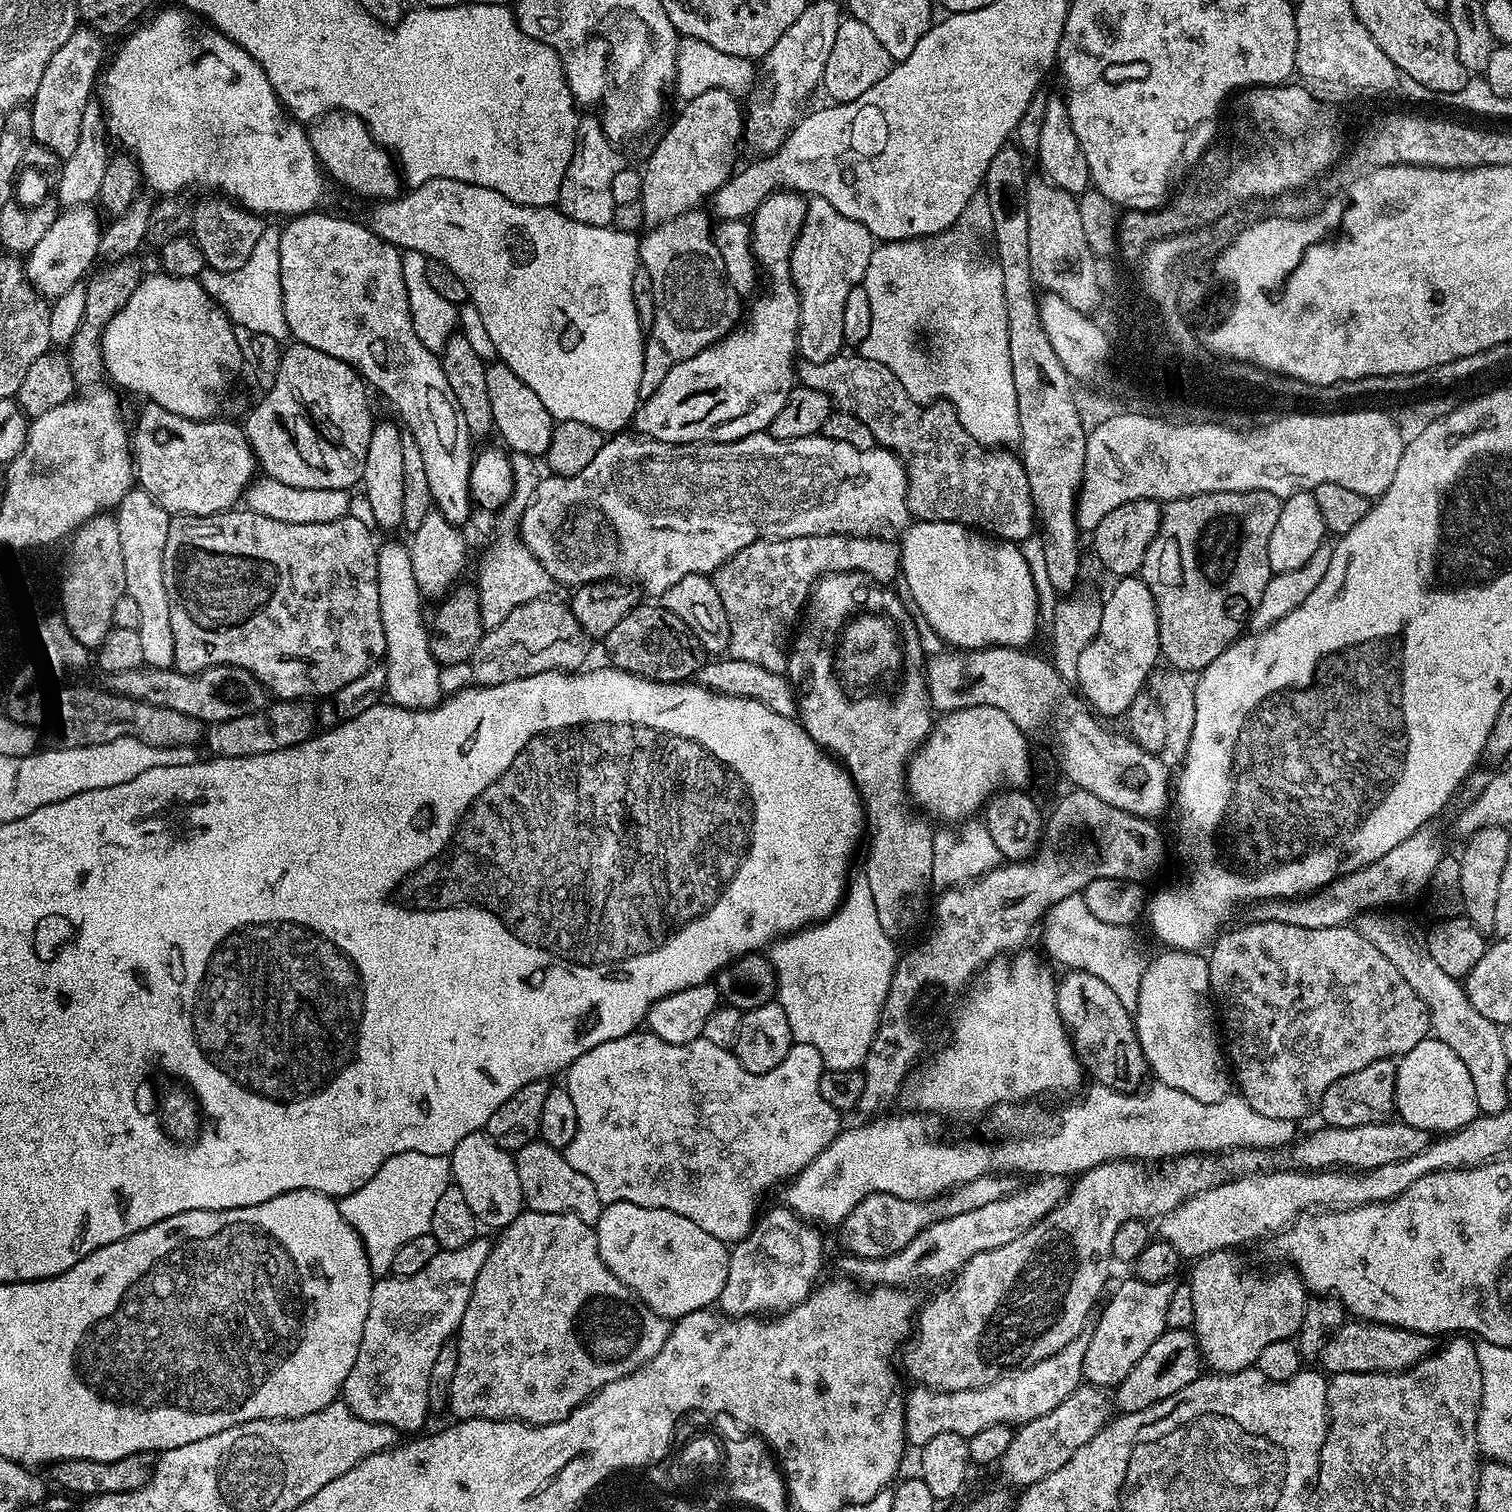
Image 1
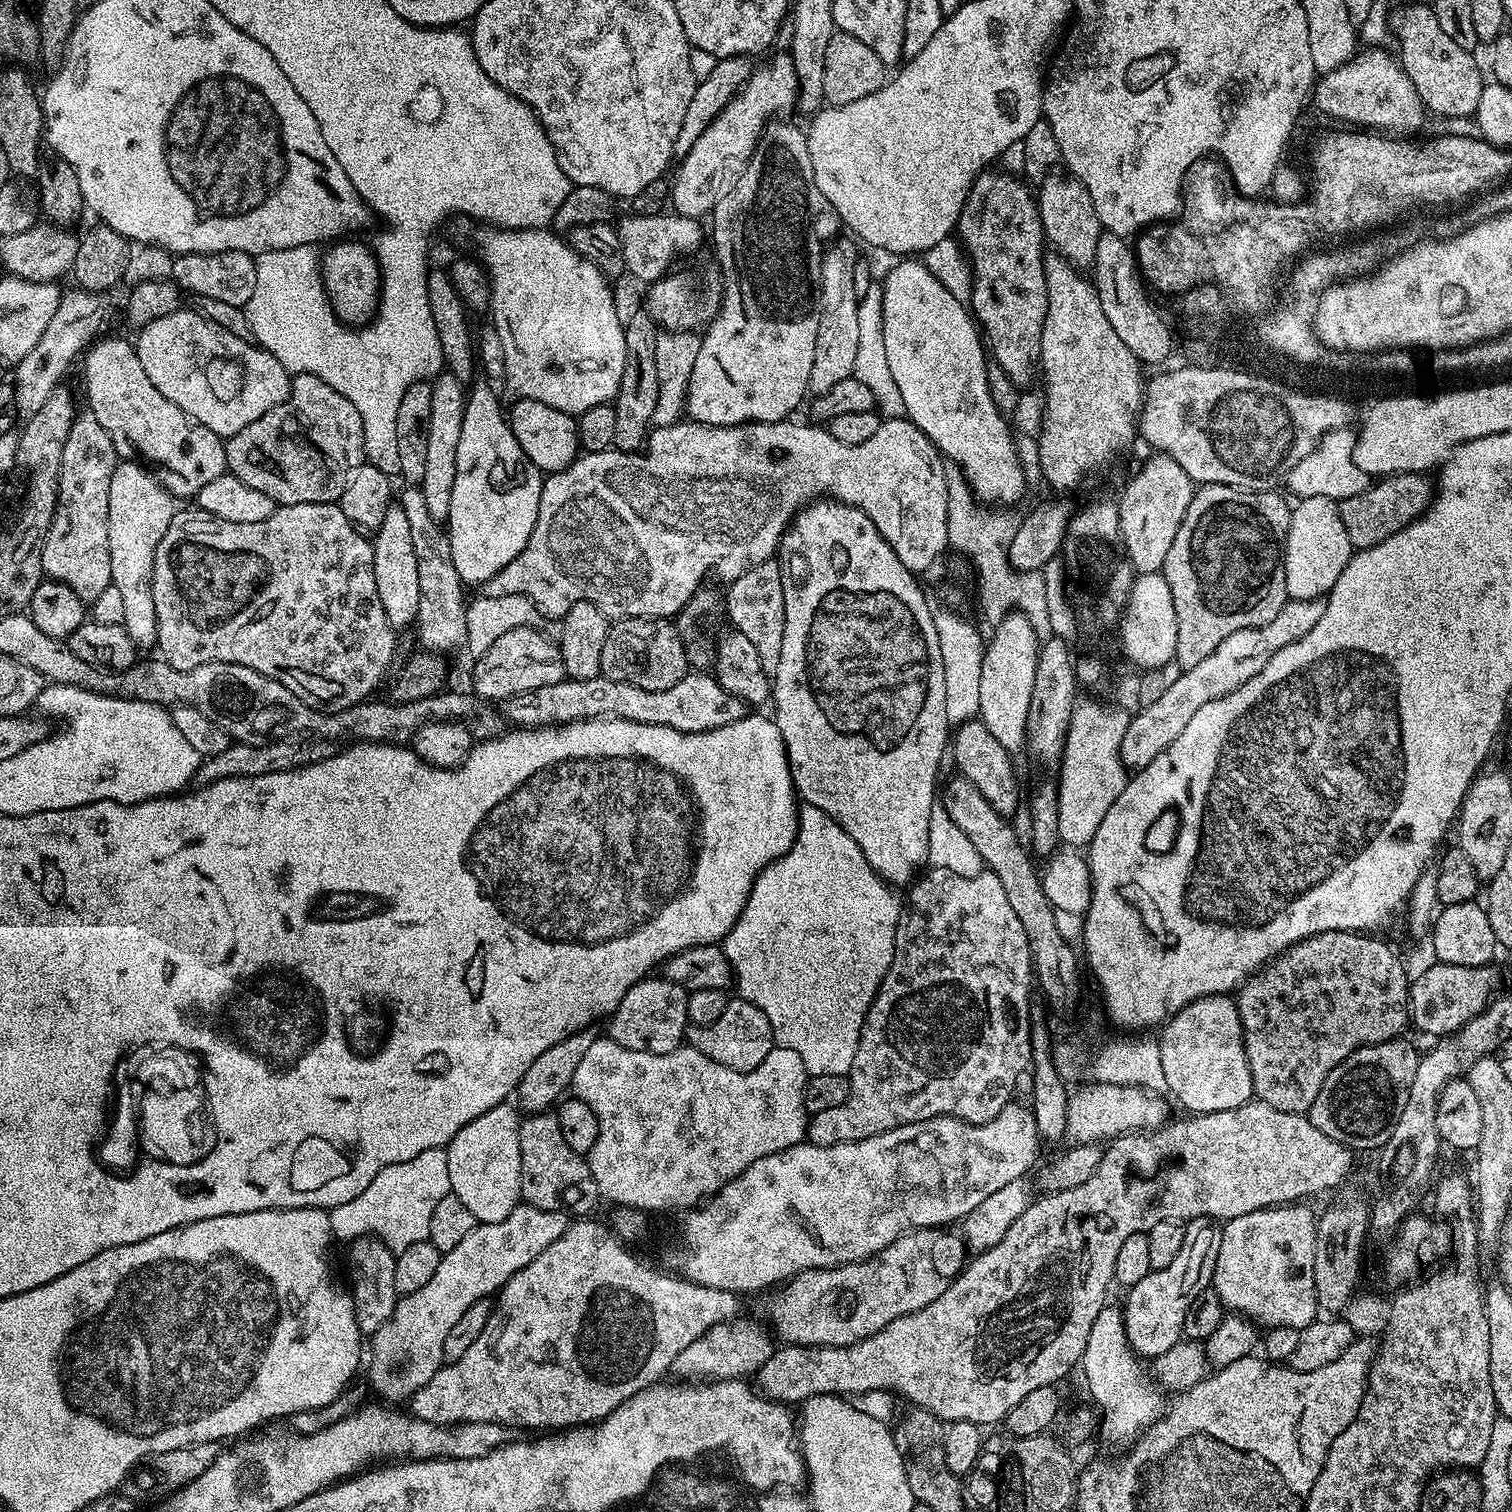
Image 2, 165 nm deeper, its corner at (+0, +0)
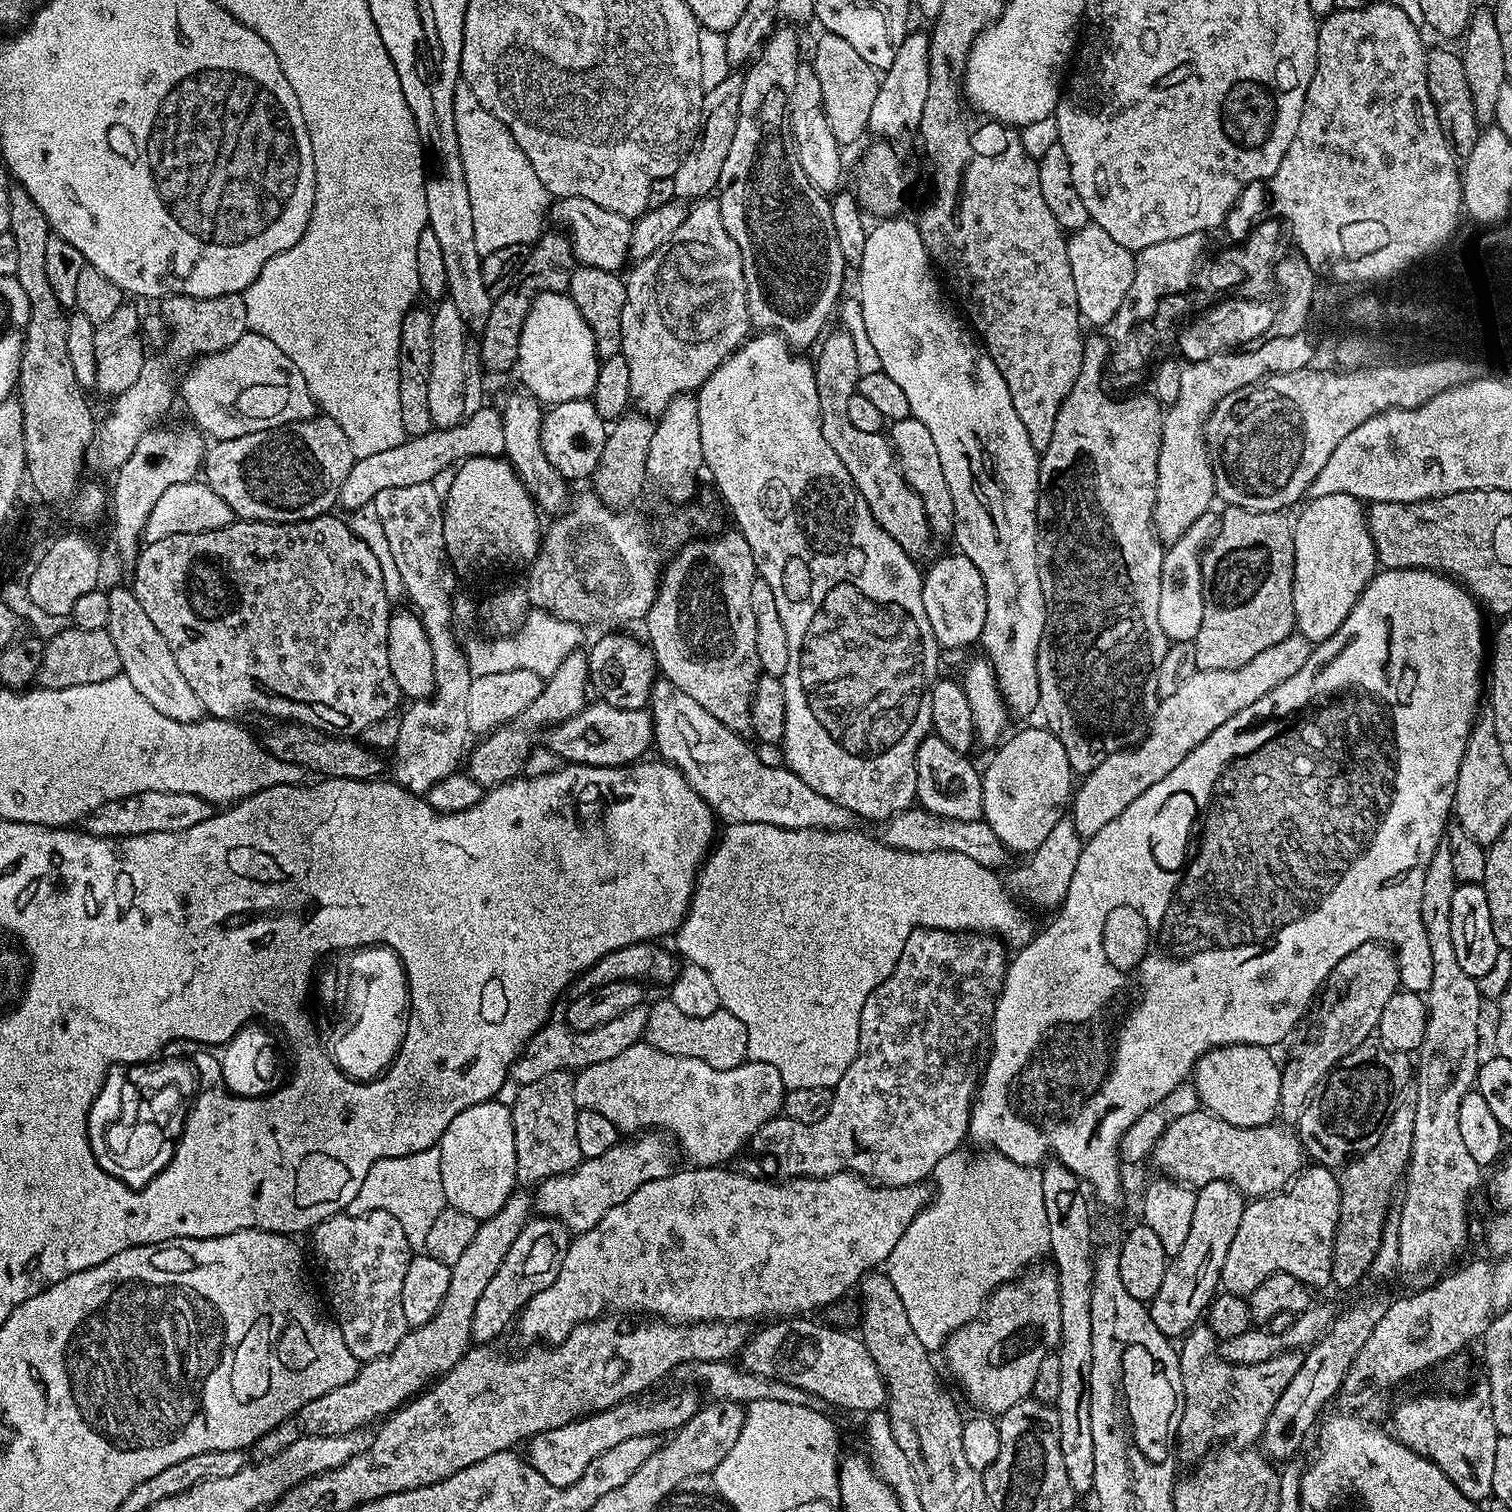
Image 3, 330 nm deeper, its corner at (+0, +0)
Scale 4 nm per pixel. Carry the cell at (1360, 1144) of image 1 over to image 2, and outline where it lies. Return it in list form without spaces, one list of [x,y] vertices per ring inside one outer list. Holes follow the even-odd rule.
[[[1251,1099],[1248,1103],[1238,1106],[1234,1110],[1222,1110],[1221,1112],[1206,1112],[1203,1114],[1188,1114],[1185,1120],[1173,1119],[1162,1128],[1147,1134],[1129,1134],[1118,1136],[1107,1145],[1102,1162],[1098,1164],[1098,1170],[1090,1174],[1090,1179],[1082,1182],[1082,1186],[1074,1186],[1074,1190],[1062,1190],[1061,1192],[1049,1192],[1041,1195],[1041,1200],[1033,1199],[1026,1210],[1006,1230],[1002,1242],[998,1242],[993,1248],[987,1248],[984,1252],[975,1255],[965,1263],[964,1271],[952,1281],[930,1306],[922,1306],[922,1310],[914,1310],[902,1318],[894,1318],[890,1326],[882,1326],[878,1334],[870,1338],[862,1338],[862,1342],[854,1342],[850,1346],[802,1346],[801,1344],[784,1344],[777,1347],[770,1358],[754,1374],[754,1384],[761,1396],[785,1406],[796,1406],[808,1400],[814,1395],[832,1395],[843,1398],[861,1396],[870,1390],[882,1390],[890,1392],[897,1397],[905,1396],[909,1405],[925,1408],[926,1411],[934,1413],[941,1422],[954,1420],[965,1420],[974,1422],[981,1426],[987,1424],[999,1425],[1007,1413],[1018,1405],[1026,1394],[1039,1387],[1050,1387],[1059,1385],[1059,1380],[1079,1365],[1084,1359],[1086,1342],[1090,1339],[1090,1329],[1094,1326],[1094,1318],[1106,1306],[1104,1295],[1108,1287],[1114,1284],[1114,1266],[1118,1262],[1118,1250],[1122,1250],[1122,1242],[1130,1238],[1130,1234],[1139,1232],[1148,1233],[1158,1222],[1174,1220],[1187,1222],[1194,1218],[1209,1216],[1217,1222],[1227,1222],[1238,1218],[1242,1214],[1250,1214],[1254,1210],[1263,1208],[1275,1208],[1287,1206],[1293,1202],[1303,1201],[1304,1196],[1316,1196],[1319,1192],[1331,1193],[1339,1189],[1349,1179],[1348,1171],[1352,1168],[1353,1149],[1342,1146],[1342,1142],[1334,1142],[1318,1126],[1308,1121],[1307,1115],[1299,1112],[1283,1112],[1274,1110],[1274,1106],[1266,1106],[1266,1102]]]

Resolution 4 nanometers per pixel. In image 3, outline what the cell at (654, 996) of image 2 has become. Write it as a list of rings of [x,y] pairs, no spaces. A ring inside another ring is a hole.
[[[641,1006],[626,1010],[626,1014],[618,1014],[618,1018],[606,1022],[606,1026],[598,1026],[598,1030],[573,1032],[563,1022],[549,1022],[538,1029],[520,1051],[512,1064],[511,1079],[517,1080],[519,1084],[529,1084],[538,1082],[538,1078],[546,1078],[546,1074],[589,1068],[598,1066],[598,1062],[618,1058],[622,1050],[630,1050],[630,1046],[641,1043],[647,1021],[648,1008]]]

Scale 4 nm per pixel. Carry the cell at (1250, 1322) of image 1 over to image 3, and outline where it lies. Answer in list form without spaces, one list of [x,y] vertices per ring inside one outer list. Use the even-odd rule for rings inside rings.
[[[1318,1163],[1305,1167],[1287,1188],[1245,1203],[1242,1222],[1238,1222],[1230,1250],[1226,1250],[1226,1262],[1222,1262],[1223,1291],[1247,1298],[1270,1274],[1279,1272],[1294,1274],[1312,1290],[1329,1287],[1339,1217],[1337,1173]]]

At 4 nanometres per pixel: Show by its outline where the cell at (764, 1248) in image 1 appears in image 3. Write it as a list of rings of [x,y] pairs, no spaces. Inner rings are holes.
[[[672,1392],[661,1400],[641,1400],[633,1398],[623,1404],[615,1404],[613,1408],[603,1408],[601,1412],[585,1414],[579,1420],[571,1420],[566,1426],[551,1428],[539,1432],[527,1441],[526,1459],[529,1464],[554,1486],[570,1486],[586,1474],[586,1466],[598,1458],[598,1454],[606,1454],[610,1446],[618,1446],[618,1442],[626,1442],[626,1438],[639,1436],[659,1437],[660,1432],[679,1433],[680,1427],[702,1406],[702,1399],[696,1392]]]

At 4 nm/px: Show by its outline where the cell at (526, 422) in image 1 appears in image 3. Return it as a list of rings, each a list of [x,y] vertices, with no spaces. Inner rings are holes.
[[[591,399],[571,400],[551,405],[543,413],[541,422],[542,448],[554,470],[568,482],[587,481],[602,458],[602,446],[606,446],[609,425],[601,418]]]

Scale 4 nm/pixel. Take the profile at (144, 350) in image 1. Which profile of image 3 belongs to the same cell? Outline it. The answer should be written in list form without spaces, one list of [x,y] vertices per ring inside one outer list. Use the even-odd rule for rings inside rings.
[[[250,330],[242,334],[242,338],[234,342],[234,346],[209,356],[201,356],[193,364],[196,365],[185,374],[184,381],[181,384],[179,381],[178,396],[179,399],[180,396],[184,399],[184,404],[192,415],[191,423],[213,441],[242,438],[242,434],[270,430],[283,424],[293,424],[296,420],[310,420],[317,415],[316,401],[312,399],[306,378],[302,378],[298,366],[294,366],[294,362],[290,362],[290,358],[286,358],[286,354],[282,354],[282,350],[278,350],[278,346],[270,342],[270,338],[262,338],[262,334]],[[242,356],[250,356],[252,362],[248,368]],[[260,356],[272,356],[272,360],[276,356],[276,384],[290,380],[290,388],[286,388],[286,392],[280,392],[282,396],[276,396],[276,390],[250,390],[254,378],[258,376],[256,358]]]

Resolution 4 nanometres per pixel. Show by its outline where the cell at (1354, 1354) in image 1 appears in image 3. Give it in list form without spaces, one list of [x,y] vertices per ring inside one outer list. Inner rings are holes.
[[[1197,1326],[1187,1333],[1179,1341],[1178,1351],[1180,1353],[1180,1373],[1182,1374],[1182,1382],[1178,1388],[1182,1393],[1182,1407],[1179,1409],[1178,1419],[1174,1424],[1174,1452],[1181,1461],[1184,1459],[1188,1466],[1203,1460],[1217,1442],[1235,1442],[1240,1446],[1250,1446],[1259,1441],[1264,1435],[1266,1418],[1270,1414],[1270,1410],[1274,1410],[1274,1402],[1278,1402],[1278,1398],[1282,1398],[1282,1390],[1286,1390],[1286,1386],[1290,1386],[1290,1378],[1294,1378],[1294,1374],[1298,1374],[1298,1368],[1304,1361],[1304,1357],[1299,1351],[1289,1350],[1278,1353],[1266,1362],[1231,1364],[1217,1354],[1218,1337],[1207,1326]]]

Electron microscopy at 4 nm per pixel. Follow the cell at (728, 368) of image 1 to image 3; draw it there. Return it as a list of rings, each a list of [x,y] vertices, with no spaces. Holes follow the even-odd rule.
[[[792,26],[777,27],[743,73],[738,130],[734,130],[730,154],[726,154],[726,163],[722,165],[718,207],[726,234],[730,234],[738,246],[738,254],[742,254],[742,274],[746,278],[751,327],[783,336],[793,349],[808,350],[804,348],[812,343],[813,347],[821,339],[824,326],[832,316],[832,307],[844,284],[846,265],[831,217],[832,201],[812,185],[810,178],[806,178],[802,166],[792,153],[794,145],[792,128],[788,125],[788,93],[792,91],[802,63],[796,32],[797,29]]]

